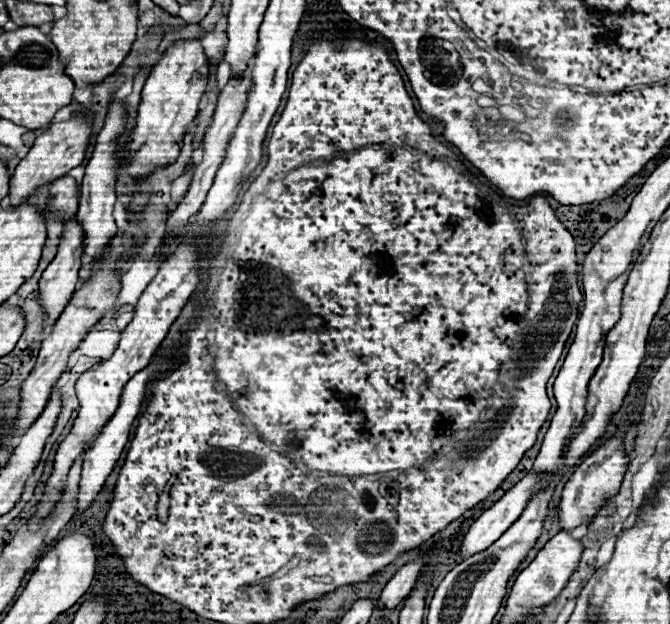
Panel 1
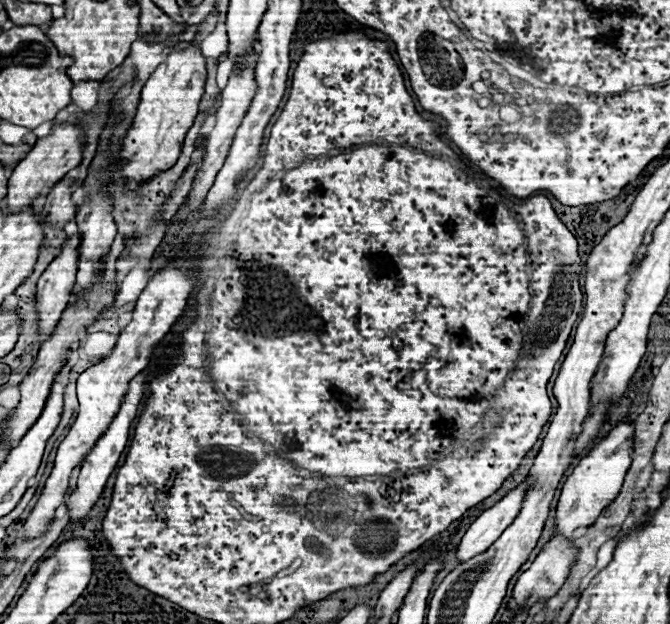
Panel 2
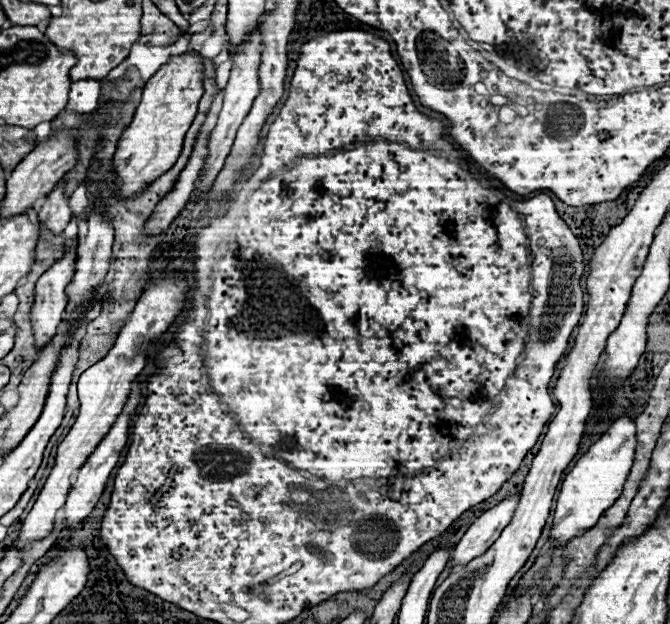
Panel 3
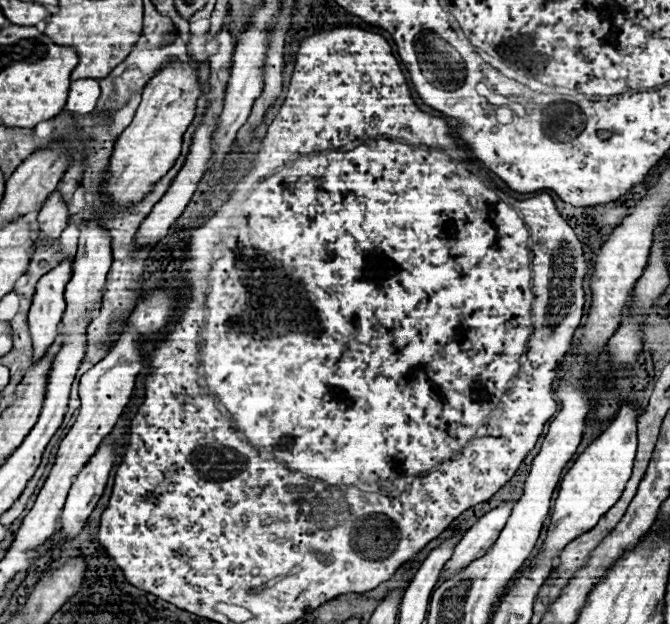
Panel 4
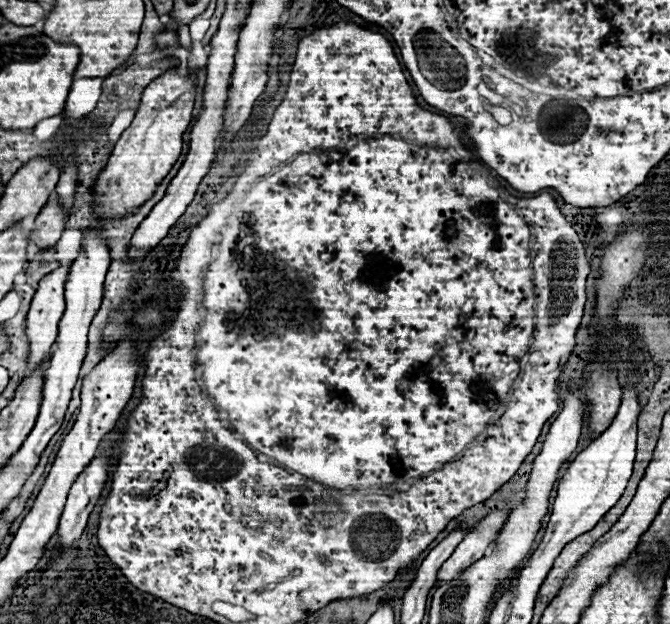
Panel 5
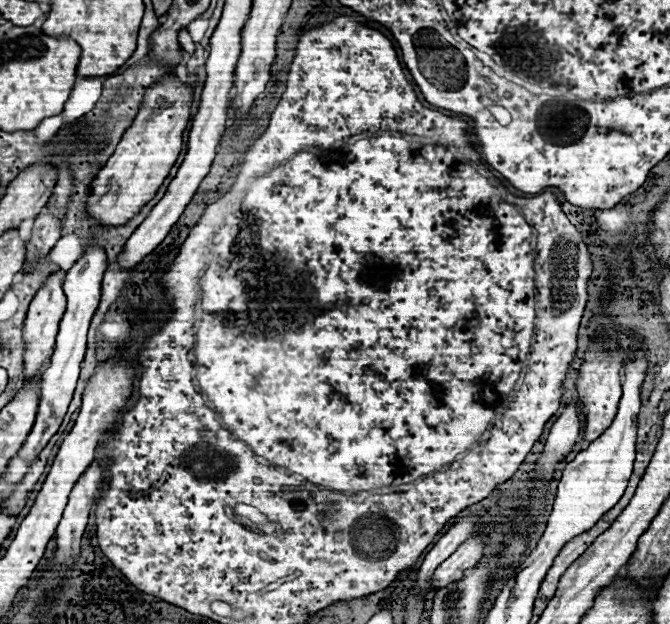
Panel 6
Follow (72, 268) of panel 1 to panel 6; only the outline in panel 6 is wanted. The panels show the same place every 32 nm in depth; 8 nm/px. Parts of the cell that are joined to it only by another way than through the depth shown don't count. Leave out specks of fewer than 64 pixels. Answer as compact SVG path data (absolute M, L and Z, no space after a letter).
M66 270L52 272L42 282L40 290L36 292L36 296L30 304L26 324L24 324L24 342L26 342L24 378L34 378L34 374L40 374L52 358L52 350L54 350L54 342L56 342L56 334L58 334L58 324L60 324L60 320L64 316L64 310L66 310L66 296L64 296L64 290L62 290L64 276L66 276Z

